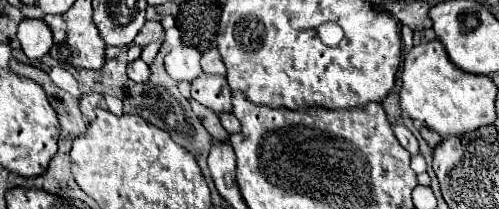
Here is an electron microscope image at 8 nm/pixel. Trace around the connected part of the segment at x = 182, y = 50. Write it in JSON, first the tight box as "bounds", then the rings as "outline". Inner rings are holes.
{"bounds":[164,46,202,82],"outline":[[[176,46],[170,50],[164,58],[166,72],[178,82],[178,80],[192,80],[196,78],[202,68],[200,68],[200,52],[194,46]]]}

